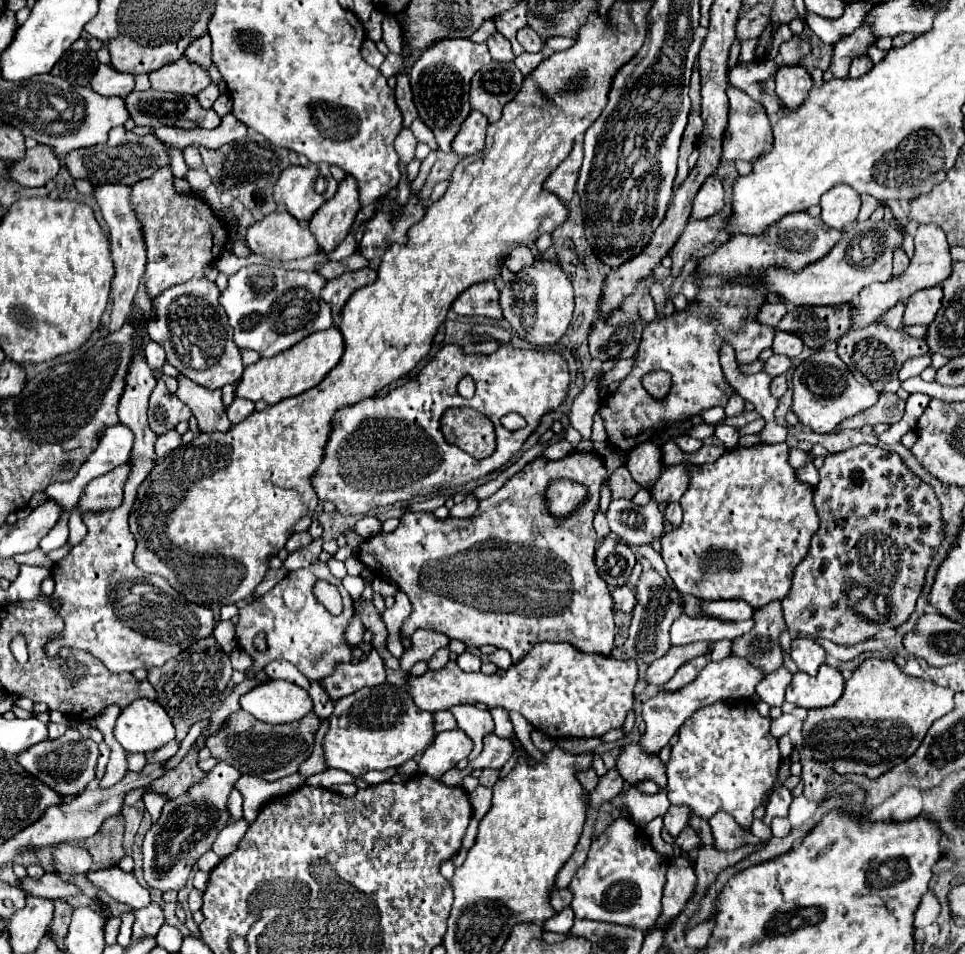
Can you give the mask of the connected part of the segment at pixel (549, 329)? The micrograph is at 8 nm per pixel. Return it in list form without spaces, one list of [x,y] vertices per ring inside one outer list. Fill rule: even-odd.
[[[537,260],[531,270],[517,274],[517,280],[501,290],[503,316],[511,330],[535,348],[551,348],[567,332],[573,314],[573,288],[557,264]]]

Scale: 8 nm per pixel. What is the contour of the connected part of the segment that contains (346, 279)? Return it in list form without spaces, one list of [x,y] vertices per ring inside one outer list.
[[[371,266],[355,270],[355,272],[345,272],[339,278],[333,278],[325,284],[325,288],[321,290],[321,298],[331,306],[333,316],[337,318],[345,306],[345,302],[351,298],[351,294],[363,286],[369,286],[377,280],[377,270],[373,270]]]

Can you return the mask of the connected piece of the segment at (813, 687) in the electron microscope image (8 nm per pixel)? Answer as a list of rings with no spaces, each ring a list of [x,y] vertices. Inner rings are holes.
[[[823,664],[817,676],[809,676],[803,672],[793,674],[785,700],[807,710],[825,708],[825,706],[833,706],[833,702],[837,702],[843,696],[843,688],[845,688],[845,680],[841,672]]]

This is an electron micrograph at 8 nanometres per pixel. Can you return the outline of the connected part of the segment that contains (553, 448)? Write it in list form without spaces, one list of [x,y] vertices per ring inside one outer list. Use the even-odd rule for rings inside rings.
[[[563,438],[563,440],[555,442],[555,444],[551,444],[551,446],[543,452],[543,456],[545,456],[545,458],[549,458],[549,460],[559,460],[559,458],[569,456],[571,452],[573,452],[573,446]]]

